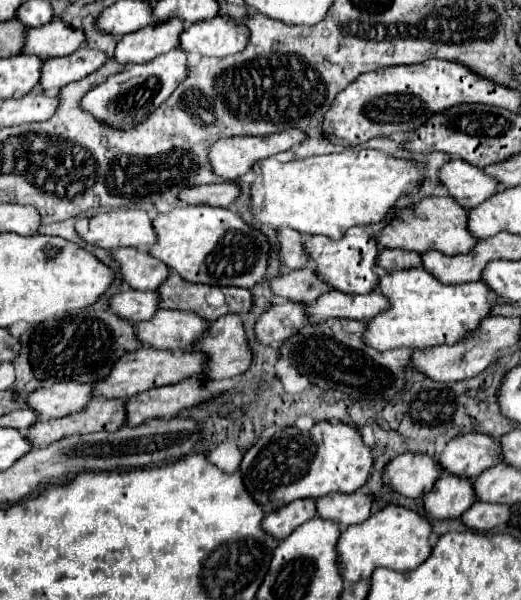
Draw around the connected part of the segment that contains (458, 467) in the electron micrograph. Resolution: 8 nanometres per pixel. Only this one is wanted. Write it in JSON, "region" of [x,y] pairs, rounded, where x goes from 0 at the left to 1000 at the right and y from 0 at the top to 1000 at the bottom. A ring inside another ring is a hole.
{"region":[[[902,720],[894,727],[875,727],[860,737],[856,750],[841,760],[845,777],[879,793],[914,797],[933,780],[964,770],[964,747],[960,733],[948,733],[944,727],[925,727],[921,720]],[[944,757],[952,760],[952,770],[944,770]]]}

